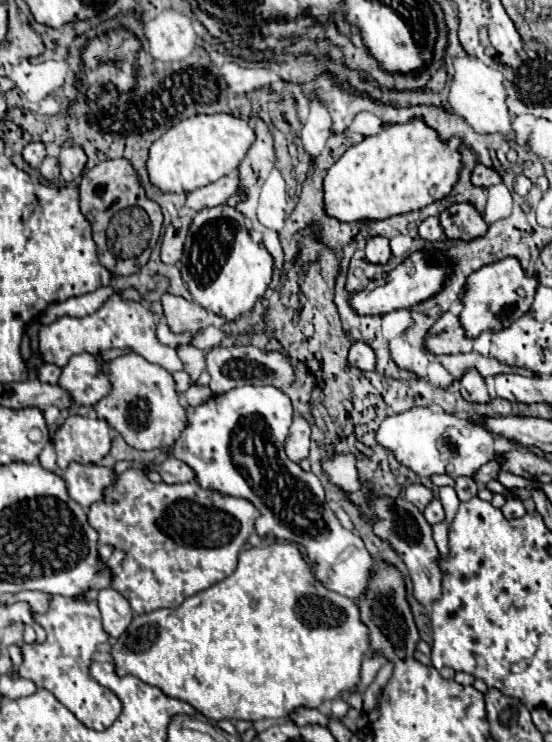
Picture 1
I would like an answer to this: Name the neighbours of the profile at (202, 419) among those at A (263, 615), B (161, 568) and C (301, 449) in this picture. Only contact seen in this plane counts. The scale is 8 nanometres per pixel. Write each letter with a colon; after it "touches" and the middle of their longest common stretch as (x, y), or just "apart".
A: touches (312, 570)
B: touches (231, 496)
C: touches (285, 443)

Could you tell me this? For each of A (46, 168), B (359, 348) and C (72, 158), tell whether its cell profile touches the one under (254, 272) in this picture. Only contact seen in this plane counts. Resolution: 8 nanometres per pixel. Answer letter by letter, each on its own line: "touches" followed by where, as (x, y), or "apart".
A: apart
B: apart
C: apart

